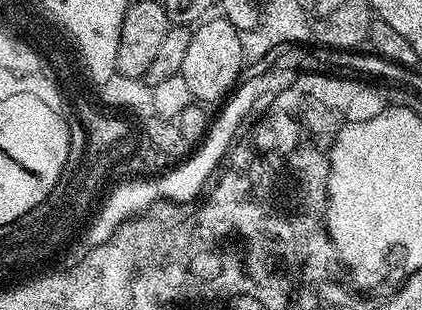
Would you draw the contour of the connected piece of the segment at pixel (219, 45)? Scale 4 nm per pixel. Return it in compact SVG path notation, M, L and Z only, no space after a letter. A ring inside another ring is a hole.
M208 18L191 31L189 49L185 49L185 61L181 72L185 77L185 85L189 85L191 90L192 100L203 105L215 103L219 98L222 100L240 82L239 70L245 62L239 40L240 32L236 31L233 25L229 25L226 18L218 18Z

